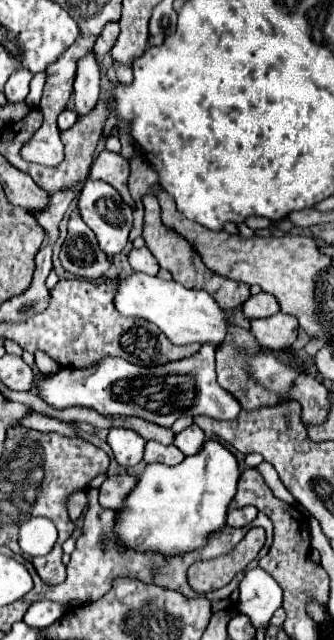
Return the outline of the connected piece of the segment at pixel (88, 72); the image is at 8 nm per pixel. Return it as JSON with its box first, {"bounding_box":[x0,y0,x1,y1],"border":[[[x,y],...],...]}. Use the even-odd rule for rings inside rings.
{"bounding_box":[74,51,100,115],"border":[[[94,51],[86,53],[78,59],[76,79],[74,79],[74,99],[78,115],[86,115],[94,109],[100,95],[100,65],[96,61]]]}

